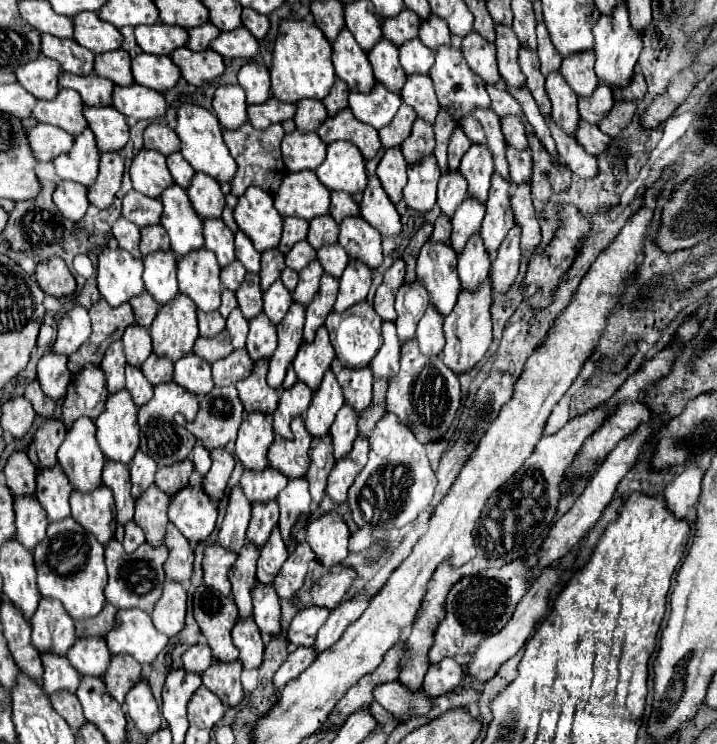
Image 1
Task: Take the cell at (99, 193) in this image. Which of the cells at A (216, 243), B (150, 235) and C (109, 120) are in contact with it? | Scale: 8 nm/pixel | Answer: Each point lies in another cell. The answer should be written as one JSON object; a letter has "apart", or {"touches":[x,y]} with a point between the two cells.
{"A":"apart","B":"apart","C":{"touches":[111,151]}}

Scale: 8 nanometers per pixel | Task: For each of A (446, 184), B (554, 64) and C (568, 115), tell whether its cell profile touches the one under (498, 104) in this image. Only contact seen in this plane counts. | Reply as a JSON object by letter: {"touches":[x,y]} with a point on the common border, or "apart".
{"A":"apart","B":"apart","C":"apart"}

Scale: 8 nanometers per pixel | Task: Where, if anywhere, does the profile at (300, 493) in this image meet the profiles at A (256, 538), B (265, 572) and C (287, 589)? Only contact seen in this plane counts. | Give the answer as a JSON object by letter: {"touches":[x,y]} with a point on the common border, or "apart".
{"A":{"touches":[278,512]},"B":{"touches":[282,538]},"C":{"touches":[295,546]}}

